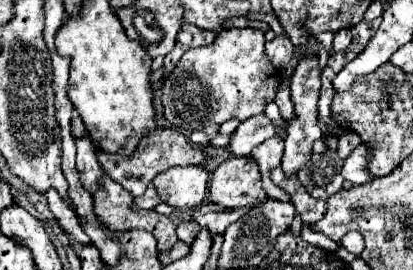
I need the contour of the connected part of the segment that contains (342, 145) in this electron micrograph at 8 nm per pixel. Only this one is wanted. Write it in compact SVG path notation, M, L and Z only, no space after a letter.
M342 132L340 134L340 138L338 138L338 156L340 158L346 158L352 150L354 150L354 146L360 142L360 136L358 134L354 134L354 132Z

